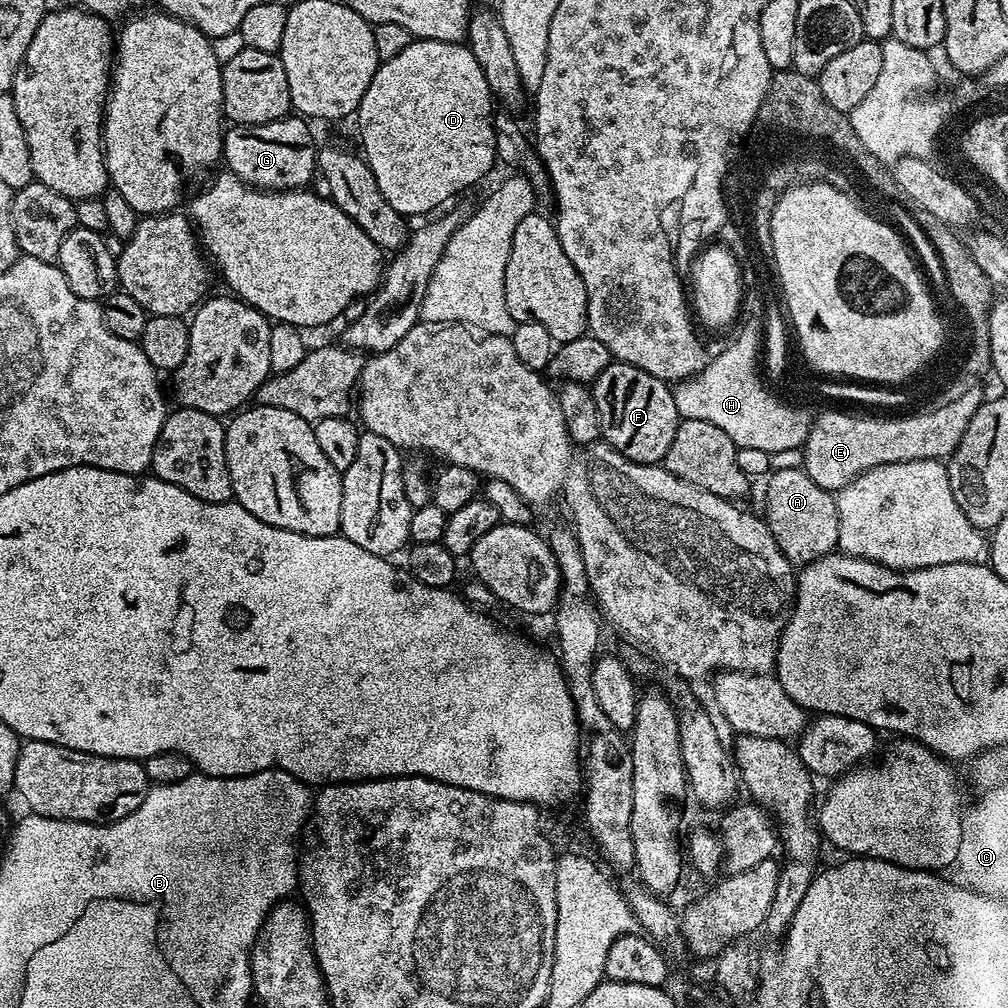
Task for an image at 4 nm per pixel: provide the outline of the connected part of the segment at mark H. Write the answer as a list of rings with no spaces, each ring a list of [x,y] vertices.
[[[752,324],[746,325],[730,346],[718,355],[715,353],[696,376],[681,380],[675,385],[675,405],[681,419],[711,422],[719,429],[726,430],[726,434],[739,448],[766,450],[769,455],[781,450],[801,449],[809,436],[809,430],[812,429],[813,413],[810,414],[806,410],[807,407],[780,399],[765,385],[760,373],[761,352],[761,329]]]

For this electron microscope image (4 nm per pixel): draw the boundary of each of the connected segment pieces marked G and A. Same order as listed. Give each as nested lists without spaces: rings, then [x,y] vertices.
[[[296,114],[283,116],[280,120],[266,122],[265,124],[232,124],[224,133],[224,151],[222,153],[223,163],[227,171],[235,174],[237,178],[244,181],[245,185],[257,190],[270,192],[291,192],[303,189],[316,176],[318,143],[312,137],[313,125],[307,119]]]
[[[803,467],[773,469],[766,478],[766,513],[768,529],[782,554],[794,566],[803,566],[835,551],[838,540],[838,506],[836,497],[816,482]]]

